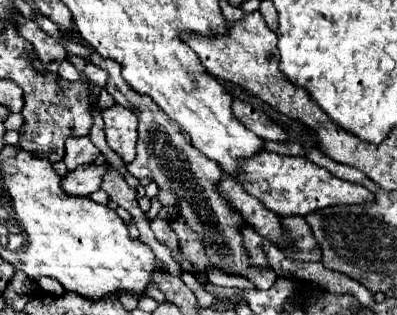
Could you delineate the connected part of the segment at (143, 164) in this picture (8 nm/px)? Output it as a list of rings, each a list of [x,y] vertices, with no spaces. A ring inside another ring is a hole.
[[[92,52],[88,60],[92,64],[96,64],[98,68],[108,72],[106,90],[116,100],[116,104],[120,104],[124,108],[130,108],[138,116],[138,156],[132,164],[126,166],[128,172],[132,176],[136,176],[138,180],[140,178],[150,178],[158,184],[158,188],[170,190],[180,198],[178,214],[184,218],[186,226],[192,232],[196,232],[198,236],[204,238],[206,256],[208,256],[210,262],[214,262],[214,266],[218,270],[222,270],[226,274],[244,276],[246,280],[250,280],[258,288],[270,288],[276,282],[276,272],[270,266],[252,264],[250,254],[244,248],[242,232],[240,232],[240,226],[244,224],[244,218],[218,192],[216,184],[224,176],[222,168],[214,160],[208,160],[200,150],[194,150],[194,146],[190,144],[188,134],[184,130],[180,130],[180,126],[176,126],[176,122],[172,122],[160,110],[160,106],[156,106],[150,98],[138,94],[136,90],[132,90],[132,86],[128,86],[128,82],[124,82],[118,62],[102,58],[96,52]],[[178,164],[180,164],[180,176],[174,176],[176,170],[178,170]]]

